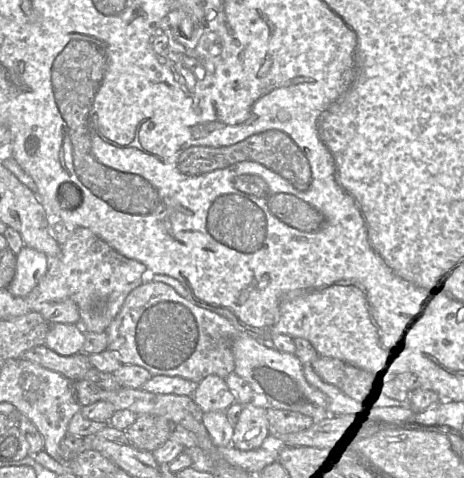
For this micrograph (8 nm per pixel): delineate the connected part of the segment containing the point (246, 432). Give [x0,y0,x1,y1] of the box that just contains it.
[231,401,269,451]

